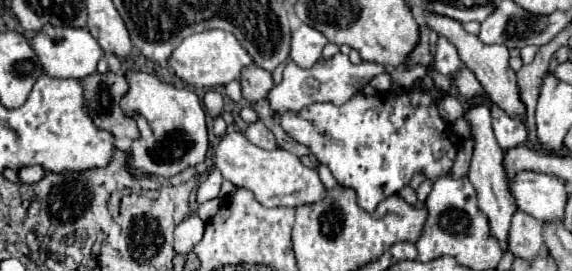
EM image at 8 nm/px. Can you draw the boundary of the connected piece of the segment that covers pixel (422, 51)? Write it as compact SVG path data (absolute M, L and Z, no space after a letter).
M421 25L421 41L419 41L417 49L411 53L407 65L413 65L417 61L421 61L425 65L429 65L433 61L433 57L429 55L429 29L425 29L425 25Z

